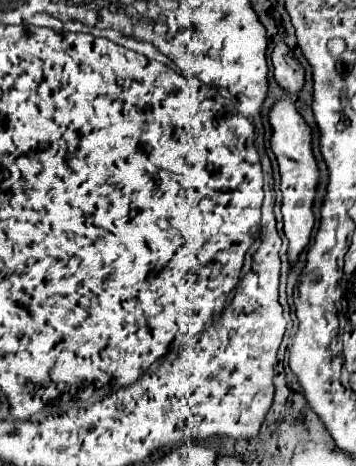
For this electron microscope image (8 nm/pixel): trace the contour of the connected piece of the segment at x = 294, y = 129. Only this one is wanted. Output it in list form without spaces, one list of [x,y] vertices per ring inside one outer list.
[[[289,97],[277,99],[269,109],[269,125],[271,125],[271,151],[277,157],[279,173],[281,173],[281,215],[283,215],[283,231],[289,241],[289,263],[297,263],[299,253],[309,243],[311,229],[313,229],[313,197],[315,197],[315,185],[319,177],[319,169],[311,151],[311,129],[295,109],[293,101]]]

